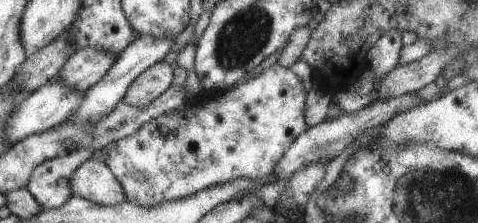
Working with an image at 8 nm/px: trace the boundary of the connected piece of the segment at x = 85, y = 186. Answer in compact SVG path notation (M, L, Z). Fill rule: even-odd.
M88 158L80 162L68 176L70 194L102 205L117 205L125 202L122 188L108 166L102 160Z

